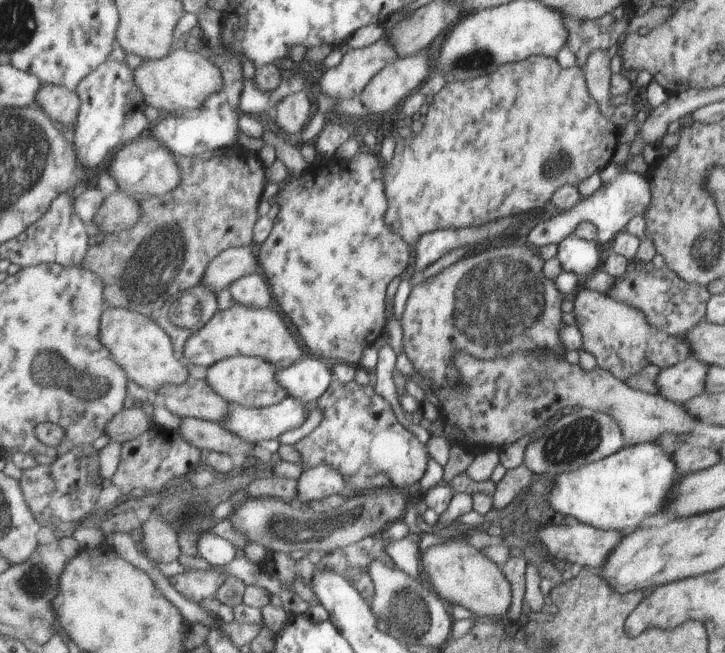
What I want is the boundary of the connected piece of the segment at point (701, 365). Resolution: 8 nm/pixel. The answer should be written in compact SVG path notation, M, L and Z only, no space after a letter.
M690 357L674 366L661 369L656 378L656 386L660 390L658 394L681 405L688 402L705 391L708 368L706 362Z

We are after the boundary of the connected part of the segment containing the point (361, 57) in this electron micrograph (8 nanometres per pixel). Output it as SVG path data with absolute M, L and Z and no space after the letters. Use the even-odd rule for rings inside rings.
M382 35L378 41L365 48L349 48L348 52L343 54L338 66L329 68L327 71L322 71L322 75L318 79L318 82L315 83L313 91L326 94L338 101L354 98L354 96L359 96L377 72L380 72L387 64L394 64L397 58L394 46L390 44L390 40L386 36Z

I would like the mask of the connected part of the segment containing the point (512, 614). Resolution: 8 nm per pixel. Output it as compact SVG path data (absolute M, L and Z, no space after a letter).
M522 555L519 557L510 557L508 561L501 566L501 571L511 584L512 602L508 609L507 620L515 622L517 625L522 614L526 570L527 563Z

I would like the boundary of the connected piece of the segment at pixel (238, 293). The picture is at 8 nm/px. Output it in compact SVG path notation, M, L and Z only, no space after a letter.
M249 273L235 280L230 286L232 300L236 304L248 306L248 308L268 309L272 300L271 288L267 280L260 273Z

